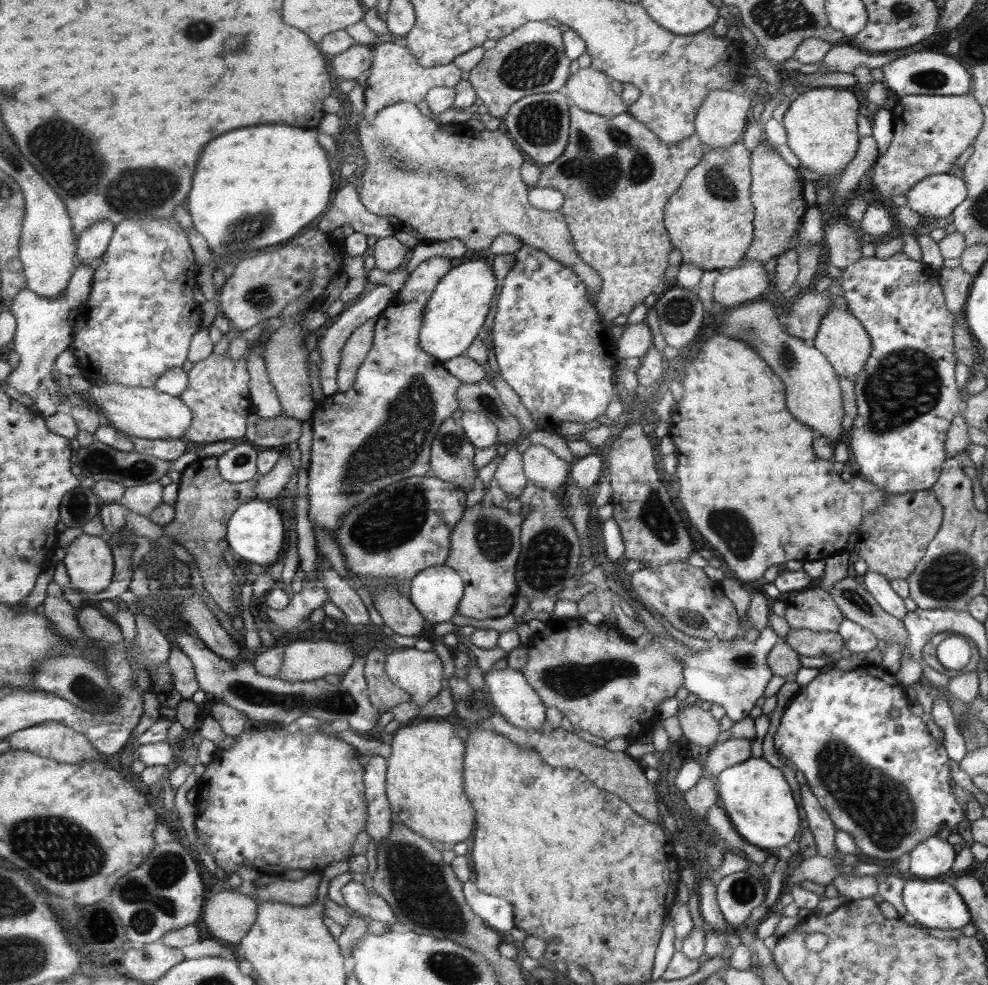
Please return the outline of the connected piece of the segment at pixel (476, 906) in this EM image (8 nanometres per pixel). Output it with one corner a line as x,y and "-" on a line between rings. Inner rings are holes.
470,881
463,884
462,892
470,909
480,916
488,927
502,934
508,934
509,930
515,927
514,905
510,901
486,894
477,888
475,882

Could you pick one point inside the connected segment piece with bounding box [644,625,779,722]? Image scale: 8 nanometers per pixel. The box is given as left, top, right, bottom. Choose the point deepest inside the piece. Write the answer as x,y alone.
734,674

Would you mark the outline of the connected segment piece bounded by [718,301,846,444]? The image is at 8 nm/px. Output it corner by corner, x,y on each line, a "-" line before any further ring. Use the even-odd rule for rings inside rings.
746,302
746,306
730,310
726,314
726,318
722,320
718,334
726,334
728,338
738,338
738,340
746,342
746,346
750,346
774,370
774,374
782,378
782,382
786,384
786,406
794,418
798,418
800,422
814,428
817,436
822,435
835,444
846,440
846,433
842,428
842,415
844,414
839,377
828,359
818,349
814,348
811,343
789,334
783,319
776,315
774,306
770,302

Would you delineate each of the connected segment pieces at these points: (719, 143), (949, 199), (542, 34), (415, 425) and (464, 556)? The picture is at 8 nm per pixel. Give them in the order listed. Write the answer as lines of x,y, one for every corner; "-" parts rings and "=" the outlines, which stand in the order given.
756,76
745,77
743,83
747,87
746,93
734,92
732,90
712,90
704,99
702,106
698,109
696,119
694,119
695,133
700,137
706,149
717,151
741,140
754,105
752,98
758,92
766,90
764,83
=
949,173
946,174
933,174
923,178
918,184
914,184
914,186
910,189
910,192
906,194
907,202
906,205
910,207
910,209
926,215
930,217
934,217
936,220
939,218
950,218
953,210
966,198
968,194
968,189
966,188
966,181
964,179
959,178
958,176
951,175
=
530,21
520,26
508,34
497,40
496,46
491,50
486,50
482,60
478,62
472,70
468,82
474,87
477,98
482,100
484,106
488,106
488,112
502,120
508,114
508,110
515,102
521,98
530,96
530,94
547,93
562,91
570,76
570,58
564,52
563,28
551,26
546,21
=
436,256
422,262
406,278
400,294
376,318
373,346
359,366
354,384
346,393
335,394
318,402
312,415
312,447
307,468
309,482
308,517
312,526
319,525
335,539
340,517
350,509
382,492
386,486
410,477
431,475
429,466
431,444
440,424
460,409
457,390
462,381
450,374
437,358
426,354
419,346
422,312
432,290
456,264
456,261
=
487,499
465,508
451,535
451,549
445,565
462,577
464,594
458,612
482,620
511,612
518,595
516,564
521,551
521,526
524,516
494,506

